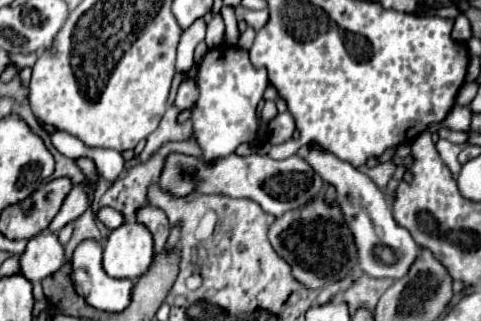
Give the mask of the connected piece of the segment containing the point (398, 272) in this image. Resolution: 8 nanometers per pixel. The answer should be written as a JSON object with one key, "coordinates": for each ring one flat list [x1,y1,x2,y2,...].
{"coordinates":[[313,142,301,146,297,154,307,164,311,164,311,168,315,168,315,172,325,182,335,186,339,206,345,214,345,220,347,220,351,234,355,236,361,270,367,276,375,276,375,278,393,278,393,280,403,278,411,270,411,264,417,260,421,248,419,248,419,244,415,244,413,236,405,228,397,226,397,222,393,220,393,214,389,210,389,204,385,200,385,194,357,168,339,160,335,154,321,150]]}

